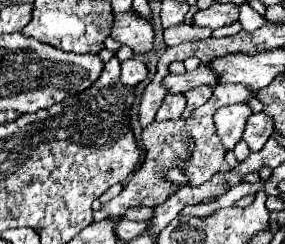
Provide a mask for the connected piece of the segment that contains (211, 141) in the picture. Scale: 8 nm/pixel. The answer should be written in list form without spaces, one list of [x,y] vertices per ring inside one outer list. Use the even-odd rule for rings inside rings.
[[[220,84],[220,86],[216,86],[208,104],[194,110],[192,118],[152,122],[150,126],[146,126],[142,132],[142,144],[146,146],[144,164],[132,174],[132,180],[126,182],[120,196],[116,196],[114,200],[110,200],[102,206],[102,212],[108,212],[108,216],[112,220],[120,220],[120,218],[124,218],[126,210],[130,210],[130,208],[136,208],[136,206],[156,208],[156,206],[164,204],[182,186],[182,184],[174,184],[174,182],[166,180],[166,172],[172,168],[180,168],[186,174],[188,182],[184,186],[200,186],[206,180],[210,180],[218,172],[220,164],[224,162],[224,154],[226,154],[226,150],[216,134],[216,126],[212,120],[214,112],[222,106],[236,104],[236,102],[248,102],[252,98],[256,98],[256,90],[250,90],[244,84]],[[186,138],[192,138],[192,142],[194,142],[192,150],[188,150],[188,146],[184,144]]]

